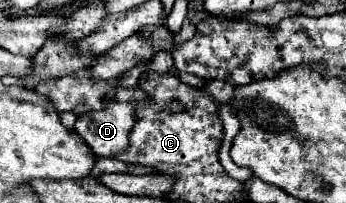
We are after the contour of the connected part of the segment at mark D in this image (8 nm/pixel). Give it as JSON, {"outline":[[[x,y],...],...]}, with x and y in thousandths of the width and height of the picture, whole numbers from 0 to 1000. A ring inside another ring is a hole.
{"outline":[[[321,507],[292,547],[240,557],[217,596],[223,655],[286,773],[321,773],[367,734],[379,626],[390,626],[384,507]]]}

